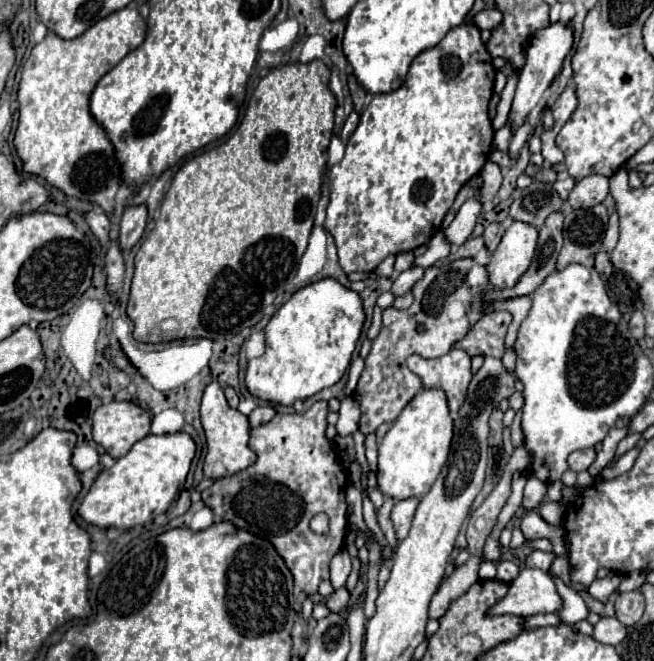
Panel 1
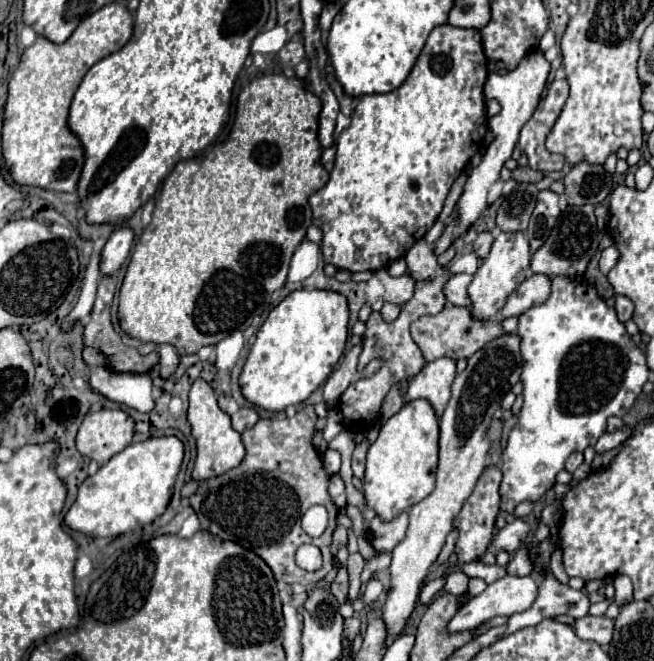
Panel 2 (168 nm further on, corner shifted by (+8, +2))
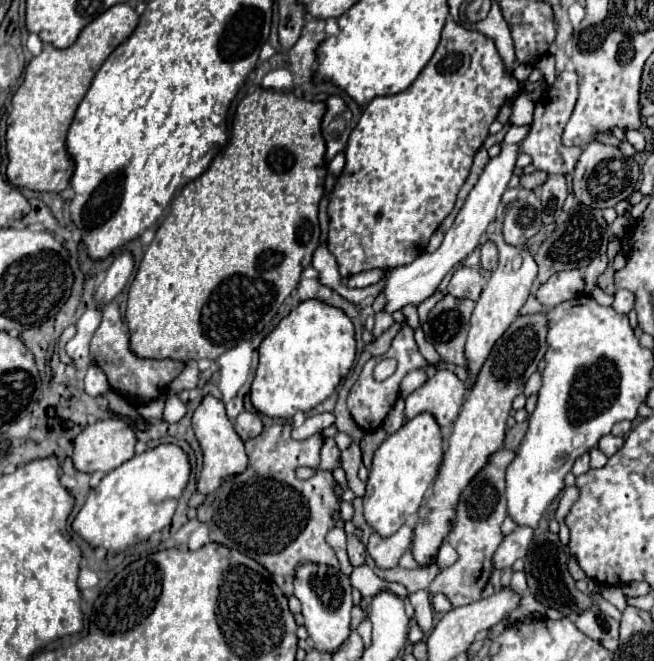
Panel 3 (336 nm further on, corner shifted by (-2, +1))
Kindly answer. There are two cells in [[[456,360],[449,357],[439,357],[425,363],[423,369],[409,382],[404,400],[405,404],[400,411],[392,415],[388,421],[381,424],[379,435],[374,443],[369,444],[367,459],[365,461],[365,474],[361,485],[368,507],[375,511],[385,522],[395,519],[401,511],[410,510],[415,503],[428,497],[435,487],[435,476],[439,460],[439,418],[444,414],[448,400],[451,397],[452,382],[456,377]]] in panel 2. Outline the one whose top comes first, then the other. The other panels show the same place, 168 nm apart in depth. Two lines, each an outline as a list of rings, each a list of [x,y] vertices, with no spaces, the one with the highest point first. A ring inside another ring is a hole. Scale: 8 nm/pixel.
[[[439,357],[425,363],[423,369],[409,382],[405,402],[427,399],[437,418],[441,418],[451,397],[452,382],[456,377],[456,360]]]
[[[427,399],[405,402],[398,413],[381,424],[376,441],[369,444],[361,481],[365,502],[376,516],[388,522],[432,493],[439,460],[439,437],[439,418]]]

